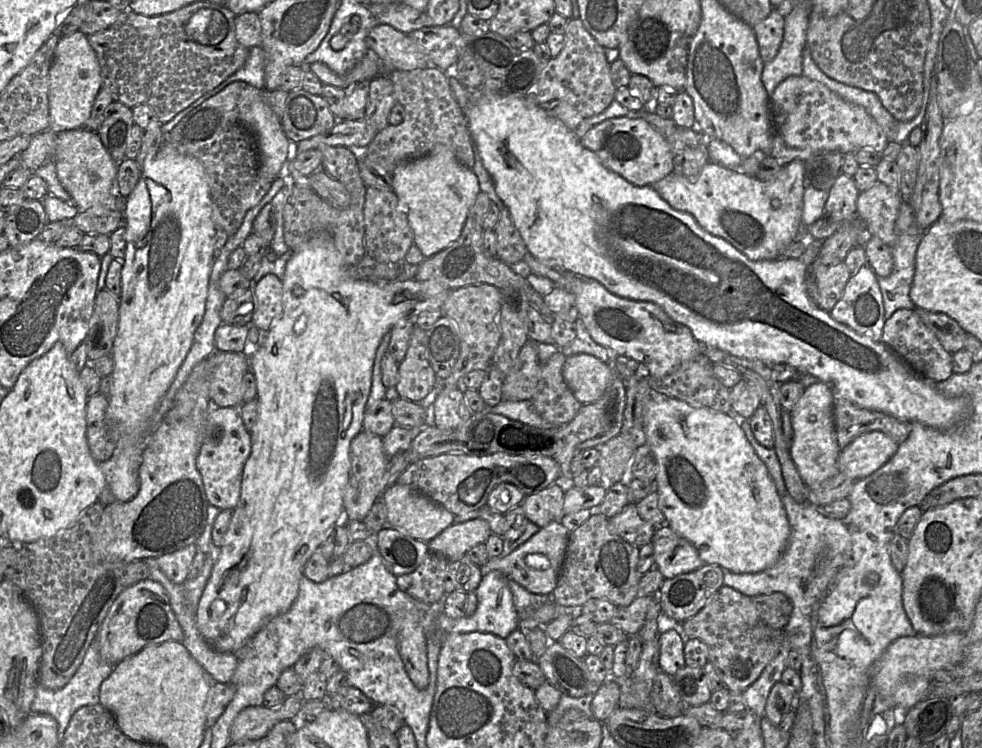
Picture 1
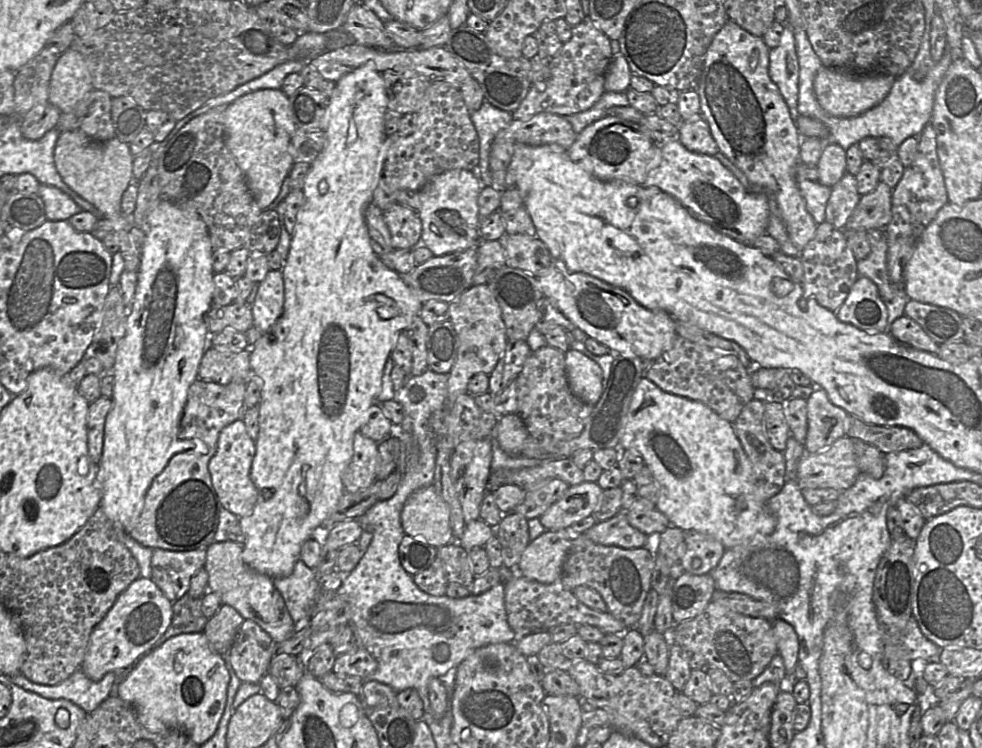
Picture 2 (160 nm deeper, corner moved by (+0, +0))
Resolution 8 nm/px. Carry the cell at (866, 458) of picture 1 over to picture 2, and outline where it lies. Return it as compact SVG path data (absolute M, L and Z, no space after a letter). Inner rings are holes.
M844 436L822 451L805 452L797 471L800 490L829 488L843 492L852 487L861 473L853 441Z

